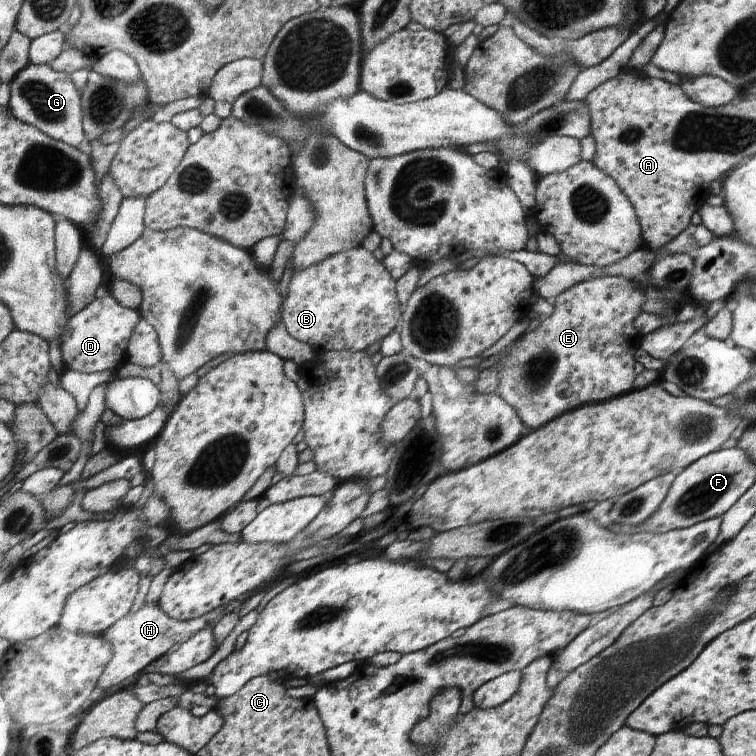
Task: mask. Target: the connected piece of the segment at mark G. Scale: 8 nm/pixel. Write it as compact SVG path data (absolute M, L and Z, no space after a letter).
M48 63L26 64L18 72L18 78L9 85L11 100L8 105L22 122L37 127L37 130L44 132L49 138L80 148L85 141L81 92L78 92L70 76L71 74L52 70Z

